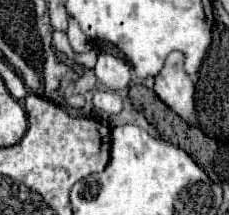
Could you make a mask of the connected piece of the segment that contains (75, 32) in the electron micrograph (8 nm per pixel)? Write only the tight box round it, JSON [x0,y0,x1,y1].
[66,18,93,53]

